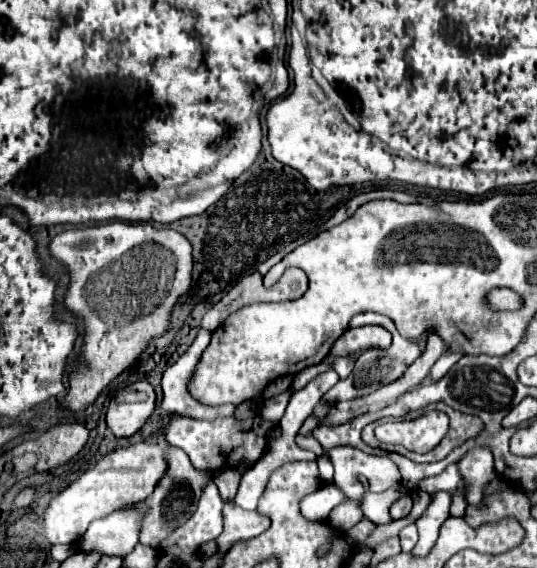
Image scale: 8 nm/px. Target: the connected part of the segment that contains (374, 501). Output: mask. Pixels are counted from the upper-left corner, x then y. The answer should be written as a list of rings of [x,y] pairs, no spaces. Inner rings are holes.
[[[400,485],[389,488],[382,493],[371,493],[367,491],[360,500],[361,510],[366,518],[375,525],[388,524],[393,521],[390,516],[390,506],[400,496],[408,494],[408,490]]]

